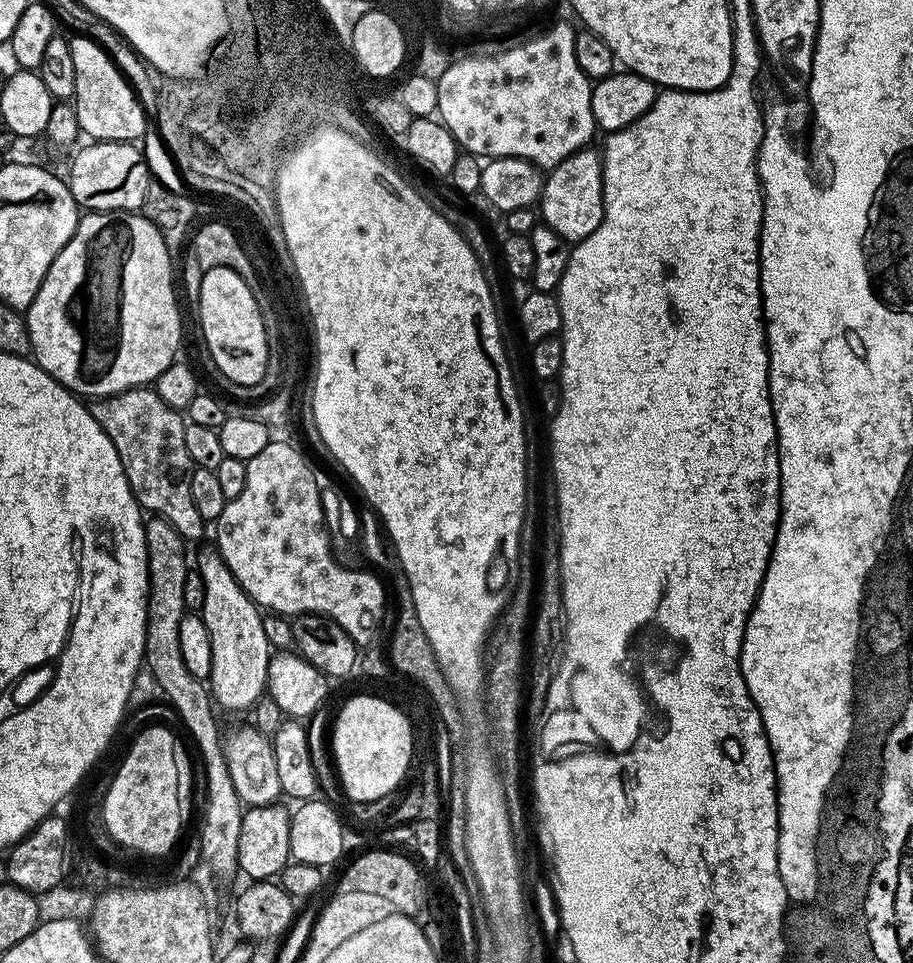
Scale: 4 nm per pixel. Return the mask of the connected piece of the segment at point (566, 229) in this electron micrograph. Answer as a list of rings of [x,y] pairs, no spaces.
[[[589,146],[570,154],[559,166],[544,176],[544,189],[540,191],[538,216],[556,234],[569,242],[586,239],[602,222],[604,213],[604,162],[599,151]]]

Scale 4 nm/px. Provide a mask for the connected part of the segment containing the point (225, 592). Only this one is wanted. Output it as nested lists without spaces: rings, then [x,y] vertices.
[[[215,550],[200,556],[198,570],[206,586],[206,602],[202,615],[206,630],[210,630],[212,669],[208,675],[211,698],[228,712],[244,712],[252,708],[265,695],[268,686],[268,661],[270,649],[266,630],[262,630],[264,616],[261,609],[238,586],[234,574]]]

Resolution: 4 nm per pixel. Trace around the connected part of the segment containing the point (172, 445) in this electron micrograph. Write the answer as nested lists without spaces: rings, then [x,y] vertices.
[[[152,386],[93,399],[90,411],[110,442],[114,442],[130,490],[141,509],[153,517],[165,519],[185,541],[202,539],[206,522],[198,514],[194,498],[190,498],[194,465],[190,454],[186,454],[186,442],[182,438],[185,417],[177,409],[166,406]]]

